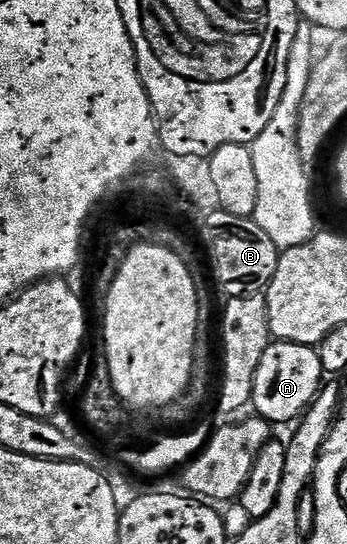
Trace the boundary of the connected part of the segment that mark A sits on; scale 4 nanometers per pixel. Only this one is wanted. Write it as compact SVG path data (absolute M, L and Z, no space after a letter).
M280 341L270 342L255 371L251 407L257 410L254 412L270 425L289 422L292 424L300 420L309 406L313 404L325 378L325 370L319 361L317 347Z

